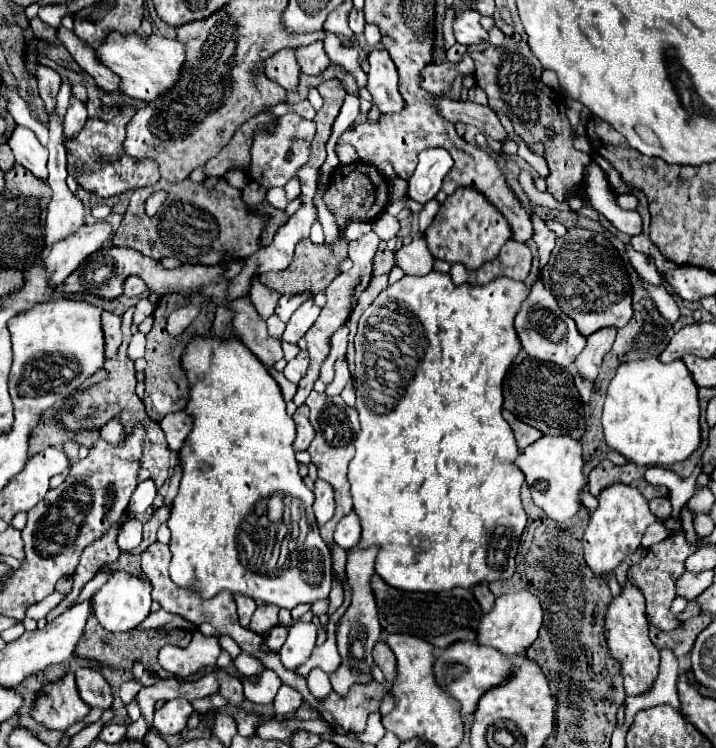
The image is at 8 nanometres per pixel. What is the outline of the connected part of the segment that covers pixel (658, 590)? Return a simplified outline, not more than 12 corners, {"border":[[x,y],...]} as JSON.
{"border":[[684,533],[652,545],[628,577],[646,597],[648,623],[680,629],[670,613],[684,561],[696,553]]}

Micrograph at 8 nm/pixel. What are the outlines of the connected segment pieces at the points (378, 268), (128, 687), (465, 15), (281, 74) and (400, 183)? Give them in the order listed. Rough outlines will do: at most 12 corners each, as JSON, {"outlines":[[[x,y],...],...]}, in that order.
{"outlines":[[[382,241],[374,257],[374,275],[388,275],[394,251]],[[133,679],[120,687],[120,697],[129,704],[143,687]],[[456,13],[454,33],[458,43],[480,45],[488,31],[480,25],[480,13]],[[292,49],[266,61],[266,77],[284,89],[296,89],[300,65]],[[400,177],[390,181],[390,199],[400,199],[408,183]]]}

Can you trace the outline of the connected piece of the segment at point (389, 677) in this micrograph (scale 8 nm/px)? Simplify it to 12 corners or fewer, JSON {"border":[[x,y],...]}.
{"border":[[384,641],[374,647],[374,663],[394,683],[396,657]]}

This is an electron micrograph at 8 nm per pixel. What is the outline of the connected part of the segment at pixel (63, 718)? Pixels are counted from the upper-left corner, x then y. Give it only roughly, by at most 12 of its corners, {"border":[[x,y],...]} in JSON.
{"border":[[74,673],[38,693],[32,717],[66,731],[90,713]]}

